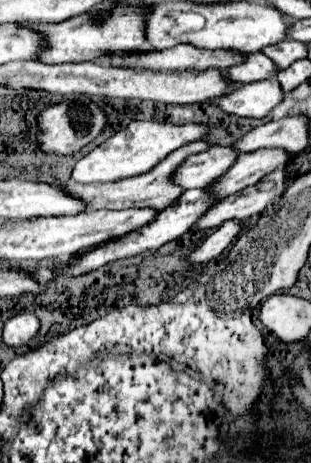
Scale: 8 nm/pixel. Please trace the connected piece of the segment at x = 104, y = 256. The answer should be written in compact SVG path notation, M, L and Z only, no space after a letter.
M202 188L202 190L186 190L186 192L180 196L180 200L178 200L176 204L164 208L164 210L160 212L160 216L158 216L152 224L148 224L148 226L144 226L144 228L140 228L140 230L134 230L134 232L122 236L120 240L112 240L108 246L98 248L98 250L94 250L94 252L90 252L90 254L82 256L82 258L76 260L72 266L68 266L62 274L64 274L64 276L80 276L80 274L86 274L86 272L90 272L90 270L94 270L94 268L100 268L100 266L104 266L104 264L108 264L108 262L112 262L112 260L136 256L136 254L146 252L146 250L158 250L162 244L172 242L172 240L178 240L180 236L184 236L186 232L190 232L190 230L194 228L194 222L198 222L198 218L200 218L202 214L206 214L206 210L210 210L210 206L218 204L218 200L220 200L220 198L210 198L210 194L206 194L206 188Z

